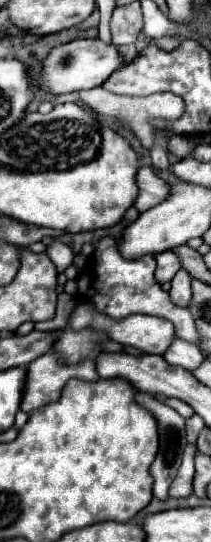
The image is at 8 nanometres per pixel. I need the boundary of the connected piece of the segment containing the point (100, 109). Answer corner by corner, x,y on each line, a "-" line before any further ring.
103,85
101,87
95,87
95,89
89,89
89,91
81,91
81,101
93,109
95,113
103,115
103,117
111,117
111,119
121,119
123,123
127,123
137,139
143,143
145,149
151,149
153,145
153,131
155,127
149,125
149,119
151,117
163,117
163,119
177,119
183,115
183,99
173,95
173,93
155,93
155,95
149,95
149,97
129,97
129,95
115,95
111,91
107,91

